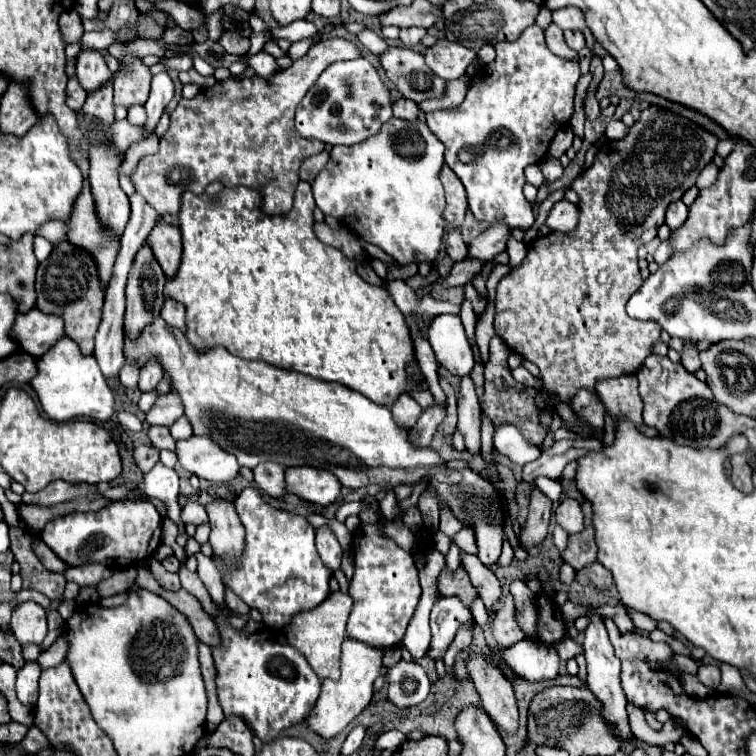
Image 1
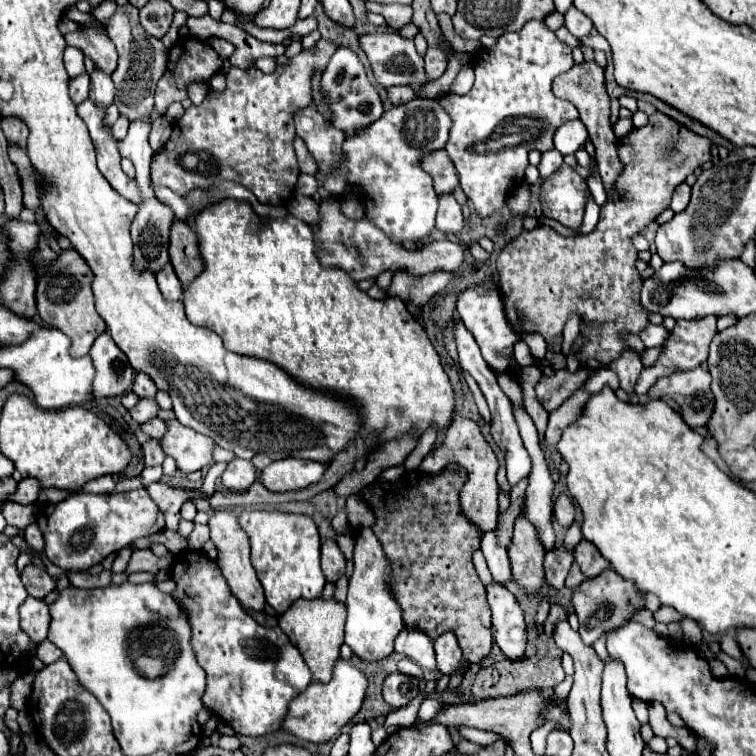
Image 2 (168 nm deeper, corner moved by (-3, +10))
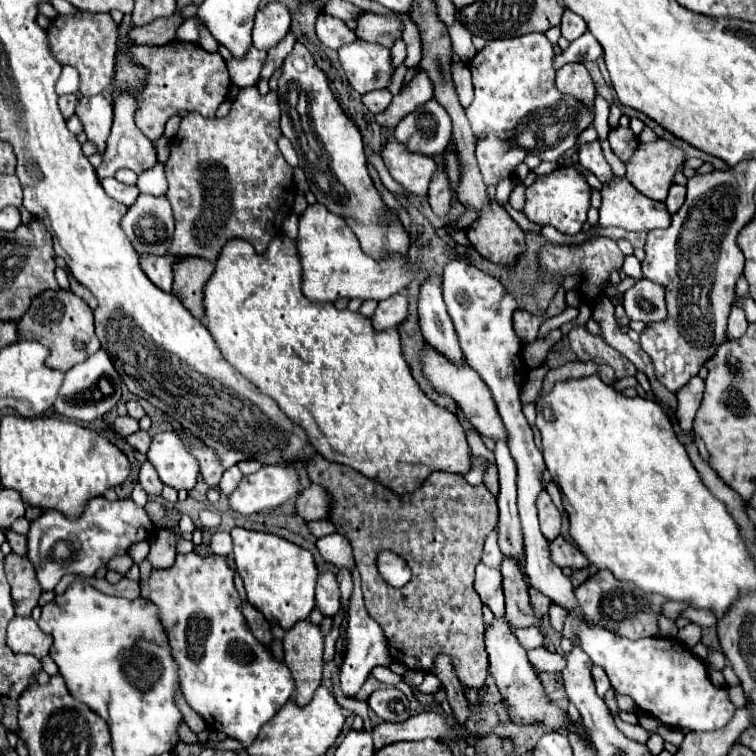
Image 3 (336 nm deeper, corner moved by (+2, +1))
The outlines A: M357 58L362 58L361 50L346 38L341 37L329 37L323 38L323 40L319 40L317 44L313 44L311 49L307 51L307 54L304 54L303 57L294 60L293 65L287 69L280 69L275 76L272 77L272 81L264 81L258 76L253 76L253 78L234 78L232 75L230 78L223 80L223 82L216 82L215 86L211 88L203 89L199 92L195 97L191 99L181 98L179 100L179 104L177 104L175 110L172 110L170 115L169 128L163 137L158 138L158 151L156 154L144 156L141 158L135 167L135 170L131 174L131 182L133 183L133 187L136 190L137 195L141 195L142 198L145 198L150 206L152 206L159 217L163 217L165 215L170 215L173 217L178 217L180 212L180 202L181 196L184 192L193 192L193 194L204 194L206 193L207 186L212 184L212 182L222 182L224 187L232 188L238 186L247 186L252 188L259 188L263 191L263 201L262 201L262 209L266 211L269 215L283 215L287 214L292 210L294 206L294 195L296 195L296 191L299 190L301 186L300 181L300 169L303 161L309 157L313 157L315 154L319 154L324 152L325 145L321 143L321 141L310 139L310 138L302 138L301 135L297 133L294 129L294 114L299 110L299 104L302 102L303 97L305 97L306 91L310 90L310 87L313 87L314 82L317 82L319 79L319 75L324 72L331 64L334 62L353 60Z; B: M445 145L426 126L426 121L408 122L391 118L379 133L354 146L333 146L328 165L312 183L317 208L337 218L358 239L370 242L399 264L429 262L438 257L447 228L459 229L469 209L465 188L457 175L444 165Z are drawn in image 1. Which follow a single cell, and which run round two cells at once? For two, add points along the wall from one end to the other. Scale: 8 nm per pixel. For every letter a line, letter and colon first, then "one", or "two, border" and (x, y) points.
A: one
B: two, border (443, 164), (439, 177), (445, 198), (442, 218), (447, 227)

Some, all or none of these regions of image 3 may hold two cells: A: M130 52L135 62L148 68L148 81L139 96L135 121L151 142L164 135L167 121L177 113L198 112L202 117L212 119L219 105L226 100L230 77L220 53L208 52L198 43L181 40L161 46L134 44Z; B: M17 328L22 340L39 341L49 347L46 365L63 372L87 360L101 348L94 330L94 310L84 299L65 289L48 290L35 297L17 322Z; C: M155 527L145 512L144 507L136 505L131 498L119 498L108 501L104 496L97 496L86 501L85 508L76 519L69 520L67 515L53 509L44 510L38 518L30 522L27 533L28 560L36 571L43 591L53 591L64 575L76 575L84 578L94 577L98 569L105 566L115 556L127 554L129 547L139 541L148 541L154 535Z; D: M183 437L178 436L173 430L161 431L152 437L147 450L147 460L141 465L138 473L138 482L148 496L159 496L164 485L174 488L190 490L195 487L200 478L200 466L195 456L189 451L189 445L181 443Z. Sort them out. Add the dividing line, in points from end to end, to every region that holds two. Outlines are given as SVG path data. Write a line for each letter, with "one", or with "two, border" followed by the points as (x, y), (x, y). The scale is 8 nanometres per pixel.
A: one
B: one
C: one
D: two, border (147, 460), (154, 466), (158, 478), (164, 484)

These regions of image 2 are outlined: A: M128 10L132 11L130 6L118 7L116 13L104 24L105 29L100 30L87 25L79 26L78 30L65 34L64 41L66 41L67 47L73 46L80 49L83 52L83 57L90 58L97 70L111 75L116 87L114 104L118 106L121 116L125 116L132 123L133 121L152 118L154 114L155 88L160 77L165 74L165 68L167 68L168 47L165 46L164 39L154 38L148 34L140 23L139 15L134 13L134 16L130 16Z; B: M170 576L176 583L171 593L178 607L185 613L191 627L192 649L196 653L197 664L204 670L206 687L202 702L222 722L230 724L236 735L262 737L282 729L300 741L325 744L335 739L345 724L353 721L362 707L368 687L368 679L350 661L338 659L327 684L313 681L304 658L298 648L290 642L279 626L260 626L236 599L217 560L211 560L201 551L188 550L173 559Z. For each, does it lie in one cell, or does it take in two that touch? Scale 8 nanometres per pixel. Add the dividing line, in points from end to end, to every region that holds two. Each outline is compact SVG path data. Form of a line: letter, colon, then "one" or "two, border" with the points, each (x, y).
A: two, border (105, 29), (118, 56), (116, 66), (111, 75)
B: two, border (312, 680), (287, 705), (287, 711), (281, 721), (281, 728)

